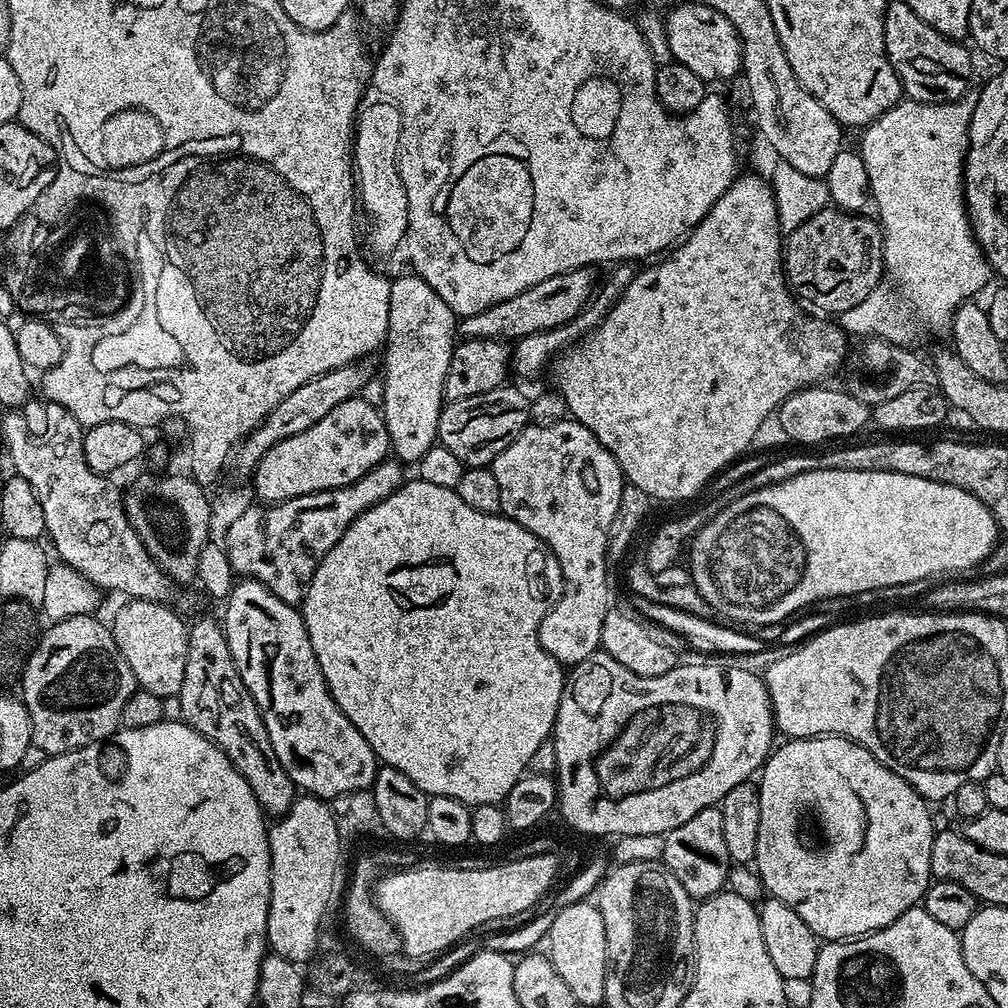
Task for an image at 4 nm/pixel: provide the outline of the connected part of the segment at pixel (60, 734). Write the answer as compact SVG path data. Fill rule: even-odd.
M68 614L65 620L52 624L44 632L40 641L35 641L24 661L22 699L32 723L32 742L48 756L72 752L75 748L85 748L88 744L98 744L115 734L121 727L120 711L138 685L126 658L118 650L112 637L112 629L107 623L92 616Z

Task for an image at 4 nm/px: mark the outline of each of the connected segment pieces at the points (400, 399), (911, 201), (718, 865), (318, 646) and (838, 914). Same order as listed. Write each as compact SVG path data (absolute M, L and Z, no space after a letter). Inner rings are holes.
M401 274L391 281L390 314L388 315L388 334L384 338L384 404L382 415L388 431L388 447L391 455L405 465L415 465L438 440L436 431L440 412L446 403L444 383L450 370L450 358L454 341L458 336L458 317L455 312L434 294L426 281L415 274Z
M972 98L944 100L941 104L920 104L917 100L901 99L900 103L890 111L884 112L876 121L863 129L864 137L858 145L868 175L868 191L874 204L876 200L876 208L880 211L878 223L884 233L884 271L890 271L892 276L896 276L892 284L896 284L896 288L904 292L904 304L912 304L912 312L916 312L916 316L928 316L928 320L936 320L936 324L940 324L944 316L952 316L961 304L971 301L975 297L972 296L975 292L980 292L987 286L988 276L990 277L988 258L976 240L976 233L972 231L968 205L964 201L964 158L968 155L968 131L975 105L975 99Z
M719 807L698 810L698 814L690 818L690 822L682 822L682 826L667 832L662 843L664 843L663 867L672 872L674 878L678 878L678 882L688 891L689 896L703 902L708 897L717 896L725 891L729 883L730 868Z
M419 478L411 480L357 517L317 564L302 601L306 634L334 702L342 714L354 722L362 738L366 738L381 765L406 774L406 778L410 778L410 782L414 782L414 786L421 788L429 797L454 798L469 806L499 805L507 801L510 790L514 790L521 776L529 771L534 750L551 737L564 693L565 669L553 656L546 654L539 634L542 618L546 618L562 588L560 568L533 532L507 516L487 516L466 506L455 488L434 486Z
M846 736L792 738L784 743L788 744L782 745L780 749L777 747L765 760L758 776L760 821L754 868L759 873L762 884L775 899L793 908L798 918L802 918L802 922L806 922L806 926L810 926L814 935L824 942L851 940L890 926L890 922L894 922L899 916L906 914L906 910L917 907L923 901L924 893L934 880L930 862L934 827L932 828L932 816L928 813L929 801L913 790L898 774L894 774L894 770L878 762L874 754L870 754L862 745L856 744Z

